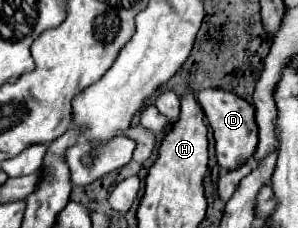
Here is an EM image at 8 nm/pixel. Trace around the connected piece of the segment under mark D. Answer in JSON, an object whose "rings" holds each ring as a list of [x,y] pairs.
{"rings":[[[216,87],[196,91],[196,101],[200,103],[200,107],[214,131],[218,165],[224,171],[244,165],[254,155],[256,145],[258,145],[258,127],[254,123],[254,107],[248,101],[244,101],[242,97],[238,97],[236,93],[216,89]]]}

